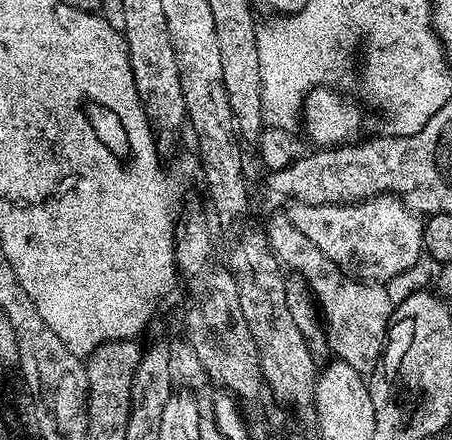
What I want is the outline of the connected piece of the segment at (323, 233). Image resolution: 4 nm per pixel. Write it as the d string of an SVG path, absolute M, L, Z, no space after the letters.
M390 195L356 201L353 205L295 203L290 206L289 219L320 255L328 257L352 279L386 283L414 267L424 256L423 221L400 198Z

